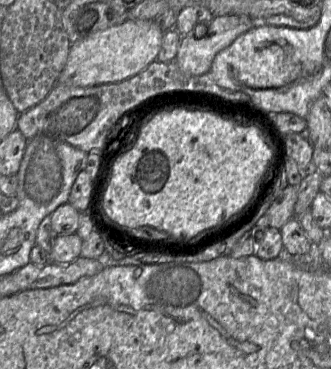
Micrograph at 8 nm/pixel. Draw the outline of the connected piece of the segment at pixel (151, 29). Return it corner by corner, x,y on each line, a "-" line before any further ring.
127,19
70,45
65,67
56,83
92,87
130,78
156,60
164,31
154,20

